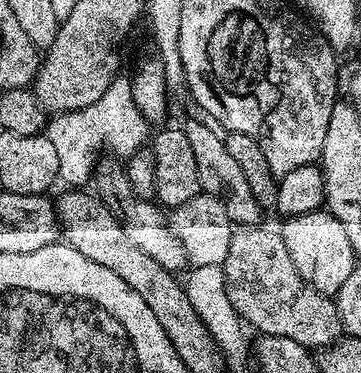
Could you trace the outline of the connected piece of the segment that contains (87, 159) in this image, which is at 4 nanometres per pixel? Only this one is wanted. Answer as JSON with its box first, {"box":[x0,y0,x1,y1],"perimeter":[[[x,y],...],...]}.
{"box":[47,77,151,185],"perimeter":[[[124,77],[113,79],[103,97],[95,101],[95,105],[87,105],[81,111],[54,114],[48,120],[47,134],[51,145],[55,145],[55,153],[59,153],[60,182],[65,182],[65,185],[85,185],[88,179],[90,182],[99,162],[97,150],[100,147],[121,155],[117,157],[128,157],[132,151],[146,146],[151,135],[148,126],[150,124],[144,113],[135,105],[131,82]]]}

